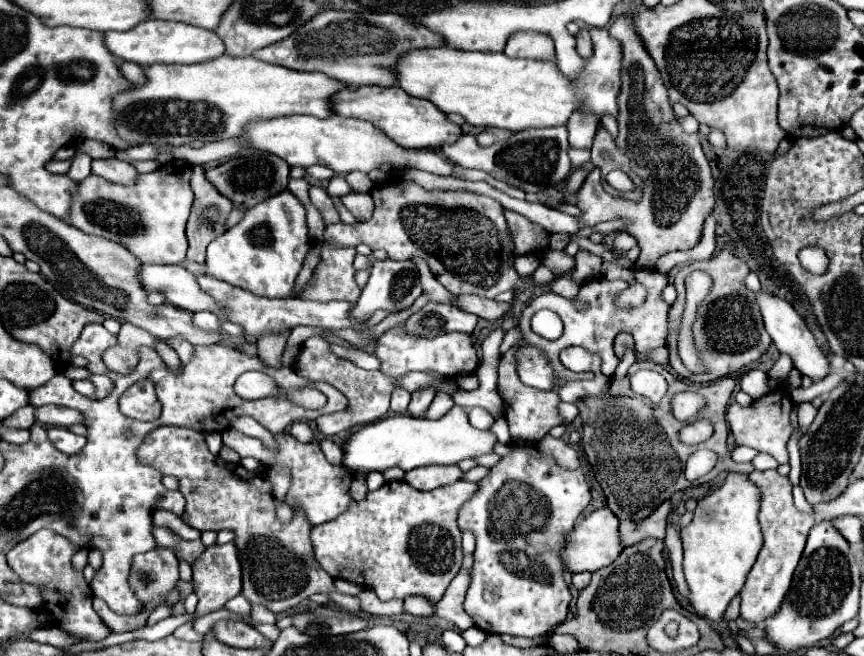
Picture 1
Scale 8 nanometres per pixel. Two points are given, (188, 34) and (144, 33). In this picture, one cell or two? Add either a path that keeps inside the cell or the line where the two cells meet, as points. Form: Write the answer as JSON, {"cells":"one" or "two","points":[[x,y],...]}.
{"cells":"one","points":[[149,40]]}

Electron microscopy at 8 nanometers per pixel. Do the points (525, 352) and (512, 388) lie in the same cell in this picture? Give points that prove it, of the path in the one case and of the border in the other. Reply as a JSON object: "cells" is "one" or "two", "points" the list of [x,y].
{"cells":"two","points":[[516,349],[515,356],[518,362],[517,373],[522,383],[524,383],[528,387],[539,390],[552,390],[556,387]]}

